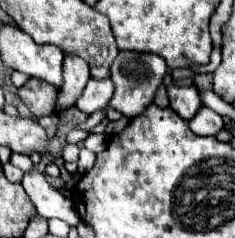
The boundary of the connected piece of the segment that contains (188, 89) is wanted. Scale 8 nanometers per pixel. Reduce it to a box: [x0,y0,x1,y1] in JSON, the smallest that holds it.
[167,86,201,120]

